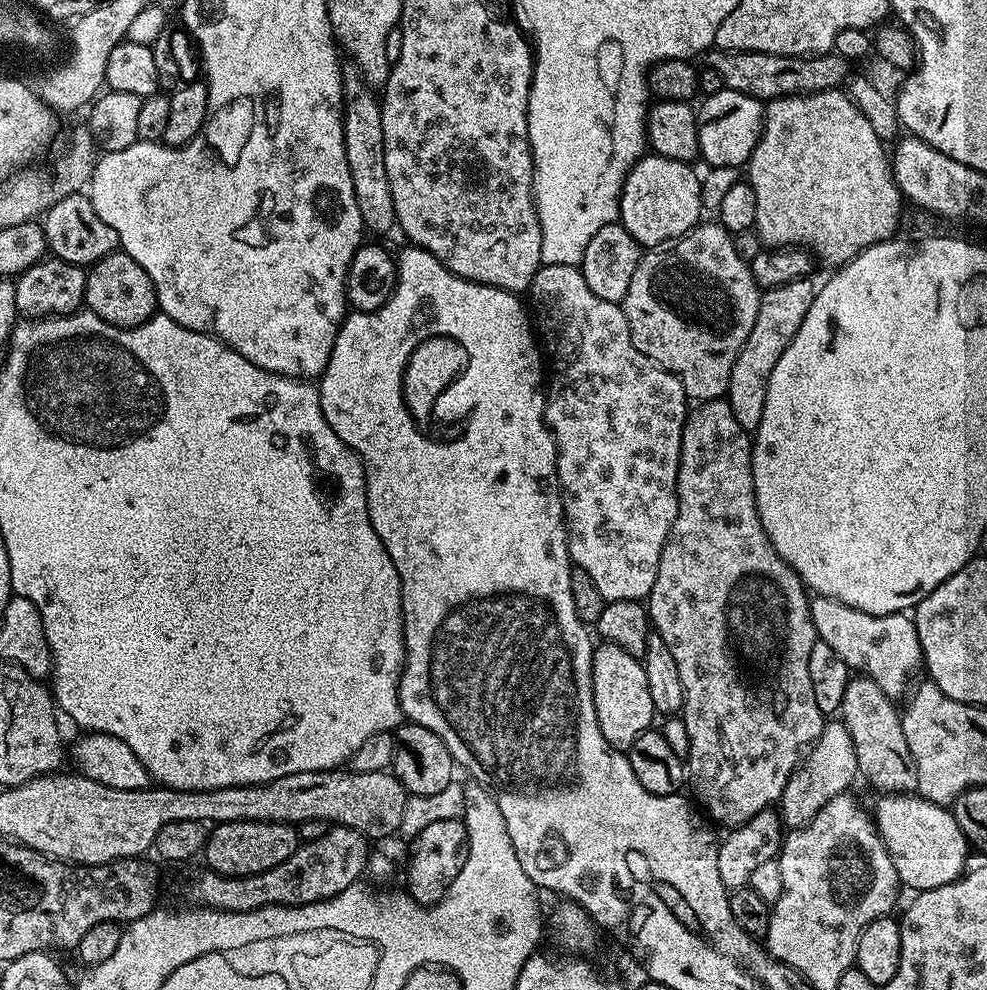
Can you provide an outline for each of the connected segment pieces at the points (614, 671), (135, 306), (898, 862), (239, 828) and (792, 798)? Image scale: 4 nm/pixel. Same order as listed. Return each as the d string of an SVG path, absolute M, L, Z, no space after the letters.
M607 642L593 647L592 689L600 733L611 748L626 750L643 732L653 727L652 716L655 717L657 711L654 702L650 702L646 670L643 663L637 657L626 654L626 650Z
M122 250L111 252L87 269L84 304L87 311L110 326L119 328L137 328L158 312L156 291L154 282L150 282L150 274L146 274L146 270L142 270L142 266L138 266L138 262L134 262L134 258Z
M884 794L874 808L874 819L886 850L894 862L901 885L925 892L959 880L966 871L964 855L970 852L960 821L943 804L925 800L919 794Z
M282 822L217 824L207 833L202 860L218 876L253 876L282 866L282 862L286 862L301 843L299 831Z
M832 718L825 723L822 734L818 734L816 743L807 749L792 777L786 782L786 790L782 790L778 801L778 811L785 829L800 828L809 824L830 802L830 798L845 795L852 784L852 779L858 776L858 758L854 754L854 738L850 730L846 730L844 721Z

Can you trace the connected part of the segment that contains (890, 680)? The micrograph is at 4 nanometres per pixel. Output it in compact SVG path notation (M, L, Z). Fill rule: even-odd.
M817 595L811 597L810 614L819 640L832 647L834 654L846 662L849 670L878 682L879 688L887 696L899 698L909 691L908 679L922 664L918 630L911 615L895 612L889 616L875 616L846 606L834 598Z

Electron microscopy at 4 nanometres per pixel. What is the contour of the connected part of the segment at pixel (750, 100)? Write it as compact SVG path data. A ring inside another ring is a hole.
M723 88L713 96L704 96L701 101L696 113L699 159L705 160L708 168L730 166L739 169L747 165L756 143L760 141L760 131L764 128L765 105L754 97L747 96L745 92L729 88Z

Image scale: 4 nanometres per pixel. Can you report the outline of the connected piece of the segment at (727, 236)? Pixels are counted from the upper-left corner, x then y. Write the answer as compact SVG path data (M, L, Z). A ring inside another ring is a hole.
M701 222L671 246L664 246L659 250L652 250L641 255L638 270L634 270L634 278L630 278L630 290L626 290L626 298L622 302L626 322L630 326L630 338L634 342L634 346L638 346L638 350L642 350L642 354L646 354L646 358L650 358L658 367L664 368L670 374L677 376L682 382L689 401L692 402L718 400L727 393L730 374L734 370L734 362L738 358L750 330L754 330L754 318L758 318L762 289L754 282L750 264L738 256L733 237L733 233L727 232L719 222L712 222L712 224Z

